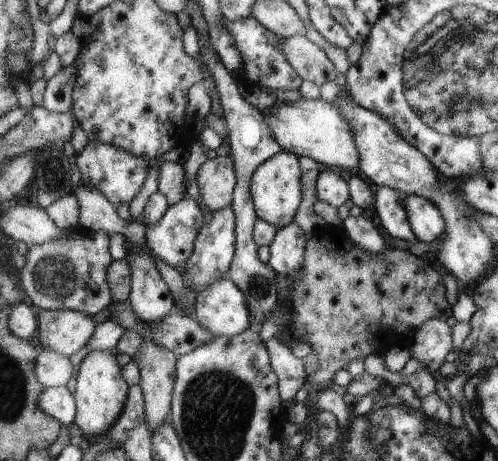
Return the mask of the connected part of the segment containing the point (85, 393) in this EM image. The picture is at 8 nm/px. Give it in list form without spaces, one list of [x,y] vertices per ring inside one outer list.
[[[91,351],[78,370],[74,395],[78,406],[75,424],[84,432],[84,437],[91,440],[94,437],[107,434],[108,430],[121,416],[122,409],[130,392],[130,384],[124,377],[122,368],[115,357],[116,351]]]

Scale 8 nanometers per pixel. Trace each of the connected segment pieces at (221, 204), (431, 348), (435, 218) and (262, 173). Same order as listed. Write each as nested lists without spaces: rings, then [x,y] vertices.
[[[216,156],[214,161],[202,163],[197,174],[199,196],[210,211],[230,206],[236,176],[231,157]]]
[[[438,318],[427,319],[417,328],[409,345],[410,356],[426,364],[441,362],[451,349],[451,328]]]
[[[400,194],[408,223],[417,241],[431,242],[445,231],[445,218],[428,198]]]
[[[281,149],[273,156],[264,160],[250,178],[250,195],[256,210],[257,218],[263,219],[266,223],[280,229],[294,220],[297,207],[299,206],[299,164],[294,153]]]

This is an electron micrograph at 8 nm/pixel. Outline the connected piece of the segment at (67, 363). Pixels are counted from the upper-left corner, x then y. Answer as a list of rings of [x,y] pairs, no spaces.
[[[41,348],[41,353],[36,360],[36,373],[46,388],[69,384],[73,372],[75,368],[70,357],[54,350]]]

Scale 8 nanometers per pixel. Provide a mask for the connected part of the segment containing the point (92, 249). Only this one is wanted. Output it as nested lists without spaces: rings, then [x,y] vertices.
[[[81,227],[69,228],[70,235],[51,242],[28,246],[26,262],[20,271],[20,284],[33,302],[35,309],[73,309],[89,316],[99,314],[115,302],[108,281],[108,266],[114,261],[110,251],[110,233],[104,230],[92,231]]]

